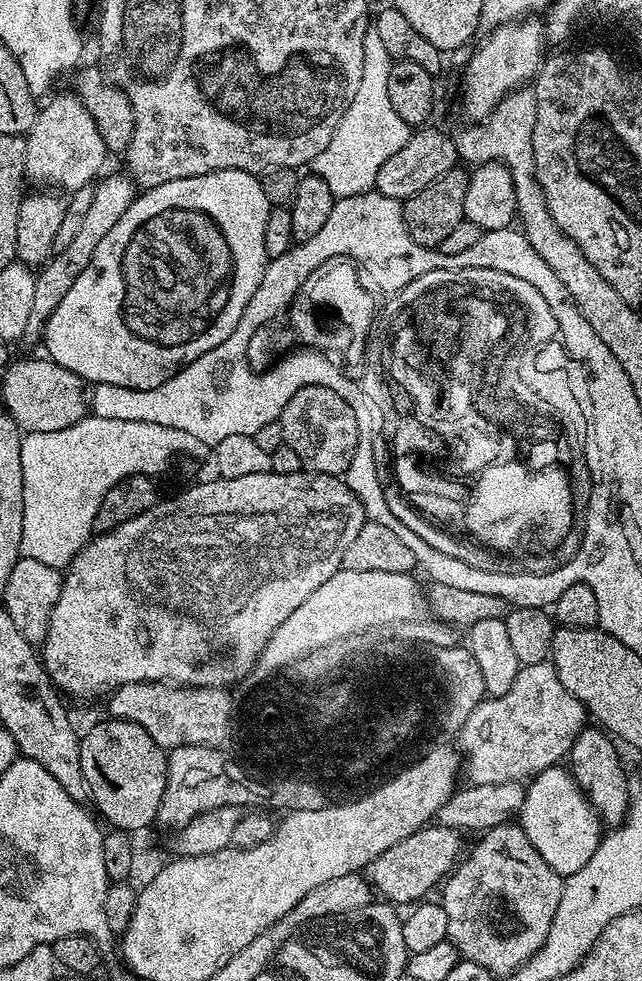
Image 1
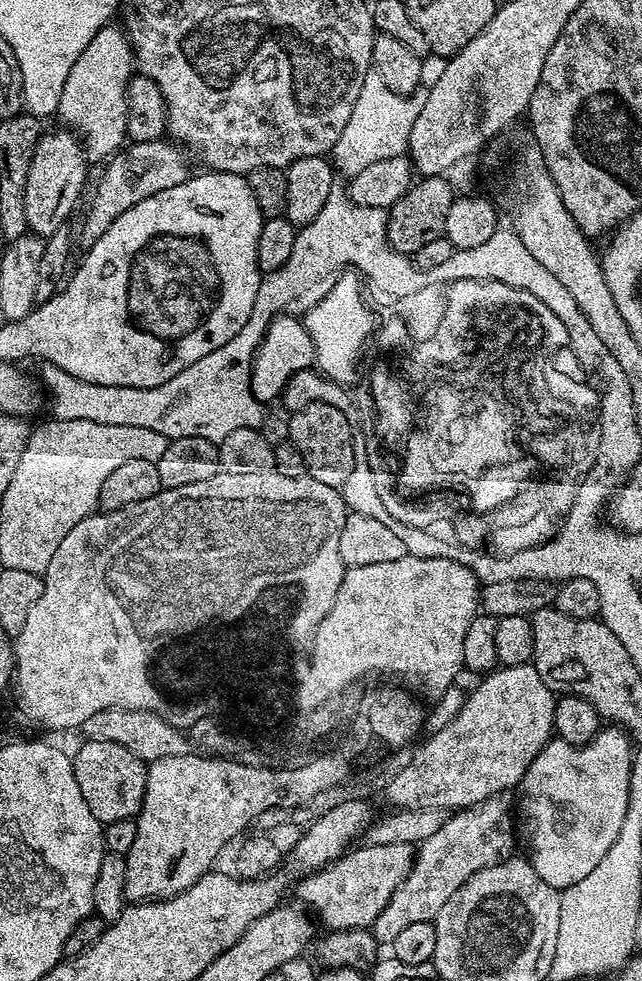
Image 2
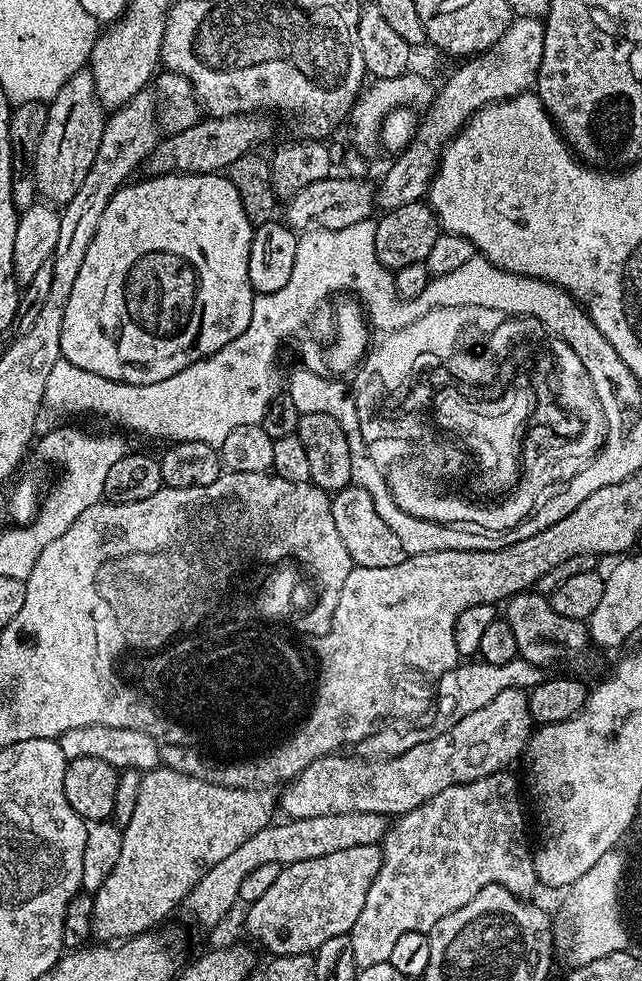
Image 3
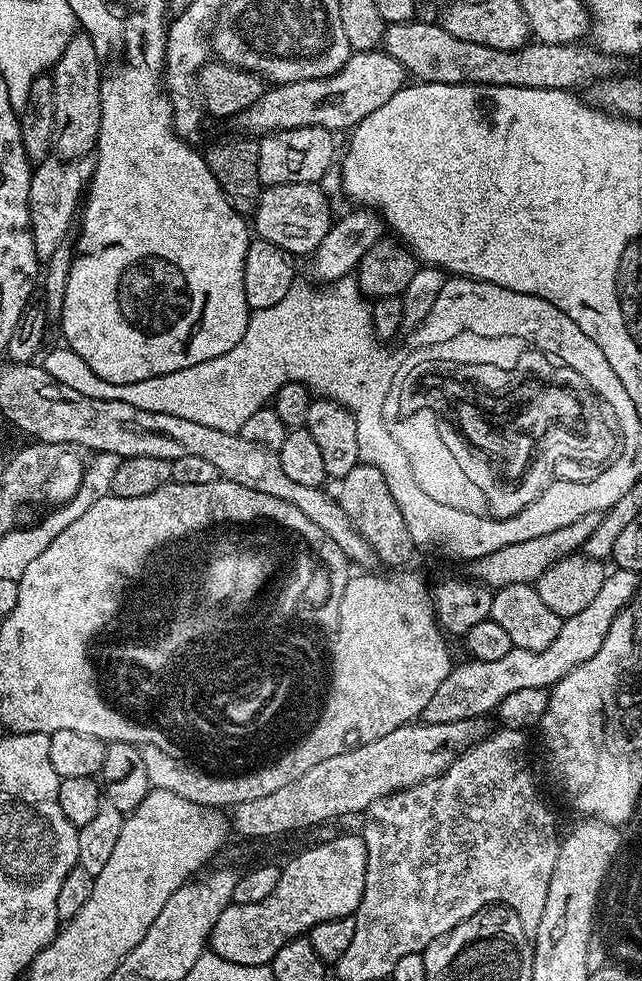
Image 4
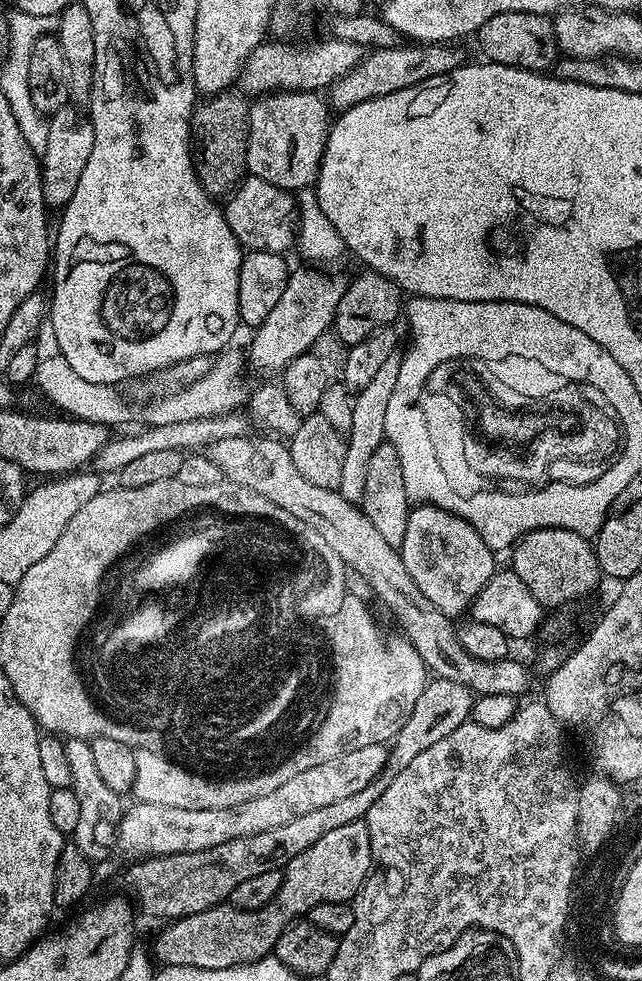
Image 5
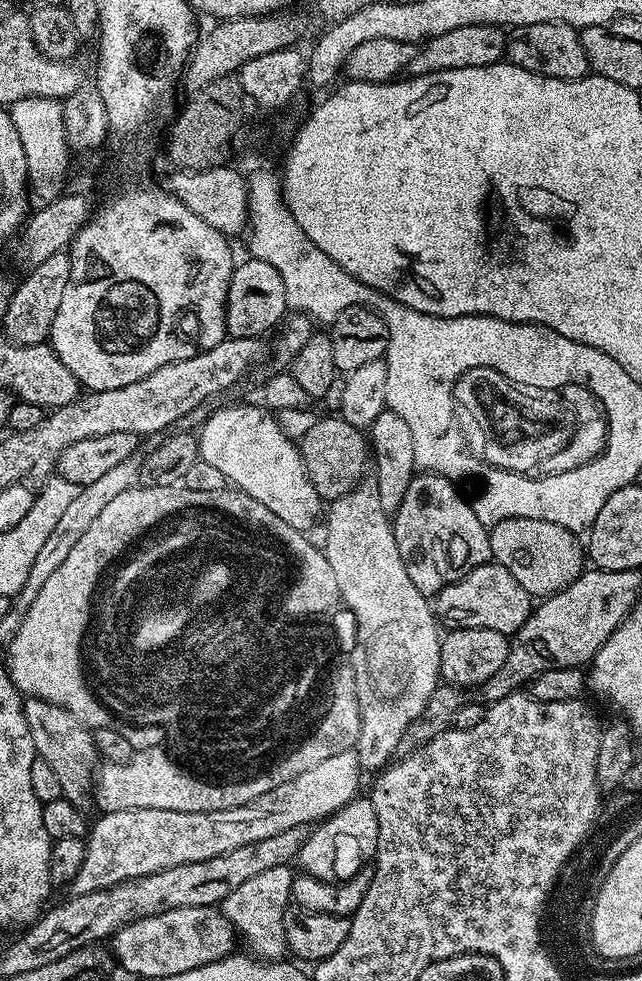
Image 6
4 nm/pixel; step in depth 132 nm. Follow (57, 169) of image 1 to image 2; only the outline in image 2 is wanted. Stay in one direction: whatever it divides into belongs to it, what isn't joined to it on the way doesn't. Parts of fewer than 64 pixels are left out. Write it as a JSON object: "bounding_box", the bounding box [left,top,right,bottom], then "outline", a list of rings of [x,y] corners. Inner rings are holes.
{"bounding_box":[56,22,134,162],"outline":[[[112,22],[105,24],[102,30],[98,30],[98,34],[94,34],[94,38],[90,38],[90,46],[86,46],[86,50],[78,54],[78,62],[74,62],[74,67],[66,77],[62,102],[58,102],[56,111],[58,120],[64,123],[61,125],[82,138],[84,151],[92,162],[104,162],[115,156],[125,147],[128,134],[128,82],[134,75],[134,57],[123,27],[116,25],[115,28],[114,25]]]}

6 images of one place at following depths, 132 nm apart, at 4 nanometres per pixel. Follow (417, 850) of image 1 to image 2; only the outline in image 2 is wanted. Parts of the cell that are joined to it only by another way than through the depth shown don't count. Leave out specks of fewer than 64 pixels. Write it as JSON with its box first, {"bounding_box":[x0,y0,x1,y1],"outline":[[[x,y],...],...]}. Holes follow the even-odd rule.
{"bounding_box":[296,844,414,929],"outline":[[[364,844],[359,847],[345,852],[333,864],[307,873],[301,879],[304,881],[296,888],[296,896],[301,900],[297,901],[305,909],[311,910],[315,919],[325,924],[325,929],[368,928],[376,921],[378,914],[384,911],[386,902],[390,902],[398,886],[402,886],[402,882],[410,874],[414,859],[413,845]]]}

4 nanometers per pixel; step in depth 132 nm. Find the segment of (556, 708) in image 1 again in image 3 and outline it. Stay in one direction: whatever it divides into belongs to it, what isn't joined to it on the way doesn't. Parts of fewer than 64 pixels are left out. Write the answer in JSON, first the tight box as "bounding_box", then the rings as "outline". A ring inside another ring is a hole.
{"bounding_box":[278,688,534,820],"outline":[[[523,688],[502,690],[494,702],[486,702],[482,710],[474,710],[474,714],[466,714],[462,722],[450,727],[445,733],[438,734],[418,746],[407,750],[404,754],[389,756],[387,758],[367,759],[344,756],[348,754],[333,754],[323,756],[302,774],[298,774],[292,781],[283,785],[278,796],[278,808],[289,820],[298,818],[318,818],[322,814],[350,814],[351,812],[369,812],[382,814],[389,818],[405,816],[410,810],[422,806],[434,794],[446,790],[455,784],[469,784],[475,780],[486,778],[495,772],[505,771],[509,766],[521,759],[524,749],[528,747],[528,738],[534,731],[534,721],[528,705],[528,692]]]}

